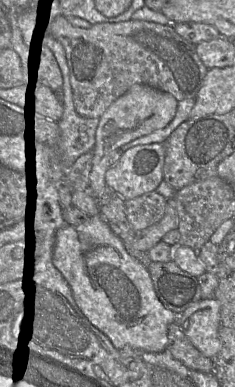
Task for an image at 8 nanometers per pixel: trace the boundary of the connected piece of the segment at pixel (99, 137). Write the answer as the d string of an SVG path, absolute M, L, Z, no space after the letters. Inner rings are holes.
M144 84L132 86L99 118L90 173L90 193L99 200L106 190L105 175L111 155L123 145L166 127L175 117L179 101L169 93Z

